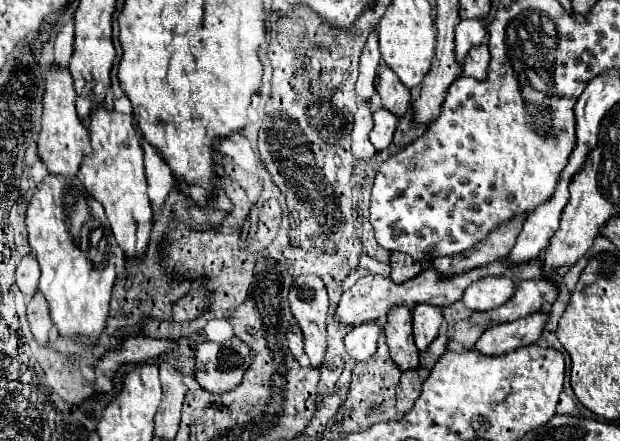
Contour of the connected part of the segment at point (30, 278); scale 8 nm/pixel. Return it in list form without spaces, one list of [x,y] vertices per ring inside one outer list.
[[[28,254],[20,260],[18,268],[16,268],[16,284],[18,288],[30,296],[32,292],[38,290],[38,278],[40,278],[40,266],[36,262],[34,254]]]

